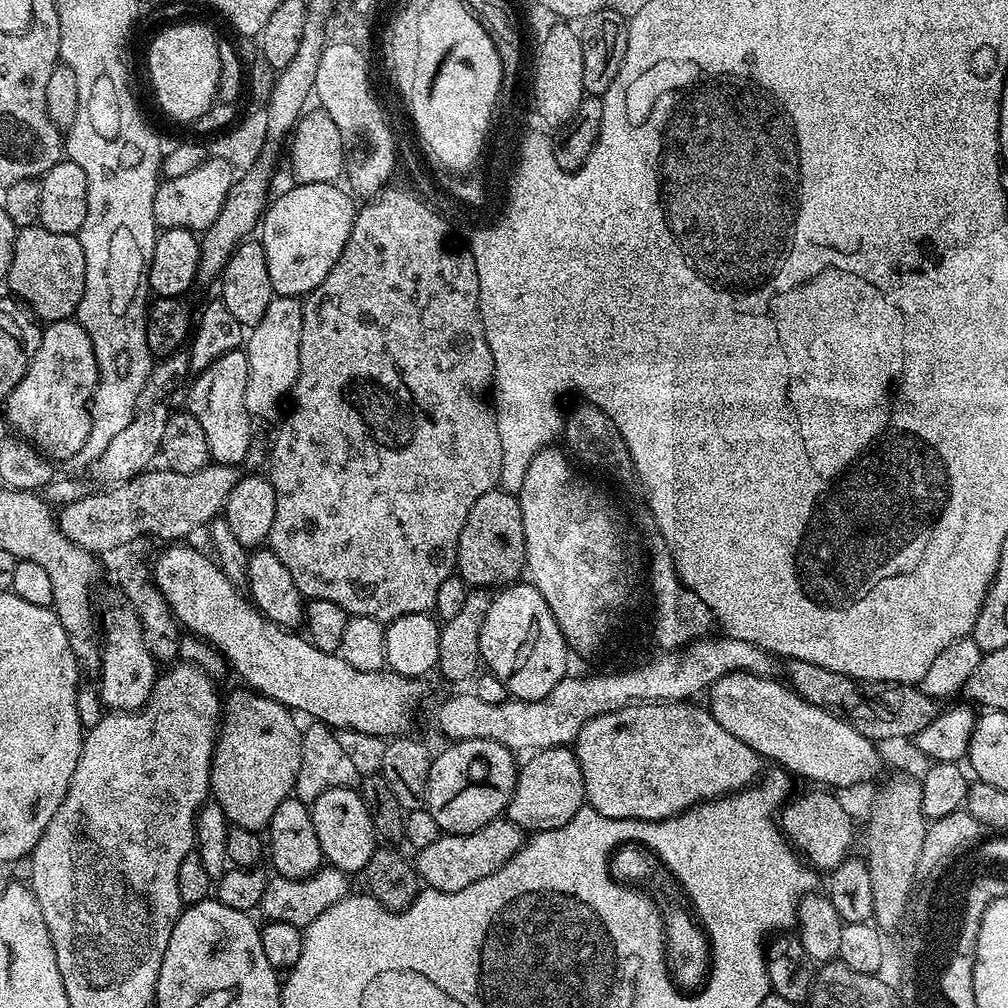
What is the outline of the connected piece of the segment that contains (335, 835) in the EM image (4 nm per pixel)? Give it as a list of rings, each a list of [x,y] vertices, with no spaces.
[[[355,787],[326,790],[326,794],[318,794],[318,798],[310,805],[310,811],[314,834],[318,834],[318,846],[324,860],[343,872],[363,873],[364,867],[377,855],[378,837],[359,791]]]

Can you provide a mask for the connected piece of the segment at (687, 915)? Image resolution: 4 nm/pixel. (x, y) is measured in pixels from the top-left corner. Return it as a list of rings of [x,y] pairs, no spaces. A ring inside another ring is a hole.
[[[667,864],[664,877],[670,882],[671,895],[680,899],[680,908],[664,902],[652,906],[656,924],[660,924],[660,964],[664,964],[664,984],[668,984],[672,996],[680,996],[680,1000],[700,1000],[700,996],[712,988],[712,980],[716,980],[716,940],[712,940],[712,928],[708,928],[708,920],[704,920],[700,904],[692,900],[688,884],[680,880],[680,872]]]

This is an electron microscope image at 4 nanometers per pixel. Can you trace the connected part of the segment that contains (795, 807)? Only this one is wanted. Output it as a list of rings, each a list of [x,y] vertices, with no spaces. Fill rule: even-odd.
[[[828,790],[812,791],[816,792],[808,792],[785,803],[778,813],[778,827],[788,837],[788,843],[813,869],[831,870],[849,855],[848,847],[856,840],[856,828],[844,813],[844,804],[836,797],[839,795]]]

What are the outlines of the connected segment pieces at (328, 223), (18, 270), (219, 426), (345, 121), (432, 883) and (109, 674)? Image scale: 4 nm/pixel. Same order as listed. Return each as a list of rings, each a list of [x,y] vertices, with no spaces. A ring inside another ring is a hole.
[[[335,183],[296,184],[269,203],[258,239],[264,245],[266,270],[270,270],[270,286],[275,295],[307,297],[338,262],[350,238],[358,208],[336,187],[340,186]]]
[[[32,224],[28,228],[21,228],[17,231],[6,283],[8,283],[9,290],[12,291],[9,293],[27,305],[37,321],[51,322],[53,320],[73,319],[78,302],[82,302],[85,282],[86,254],[82,250],[79,235],[54,234],[54,230],[46,230],[39,224]]]
[[[237,350],[222,354],[218,362],[206,366],[191,381],[192,389],[188,392],[187,411],[198,418],[202,431],[206,433],[206,446],[209,457],[215,463],[225,466],[240,466],[252,448],[253,417],[246,410],[246,378],[248,377],[248,353]]]
[[[340,42],[325,43],[322,58],[318,58],[318,78],[314,89],[315,99],[320,99],[319,107],[330,118],[334,118],[334,126],[342,134],[344,147],[344,176],[352,183],[353,188],[362,192],[366,190],[367,197],[375,197],[381,188],[389,183],[392,171],[398,168],[397,137],[393,136],[388,124],[388,117],[381,101],[374,93],[368,90],[368,83],[364,77],[364,62],[355,48],[345,47]]]
[[[497,818],[470,834],[441,834],[434,842],[430,842],[430,846],[415,853],[414,867],[419,879],[427,887],[453,892],[494,874],[494,870],[510,862],[510,858],[514,858],[514,854],[518,854],[525,843],[526,833],[523,828],[510,823],[507,818]]]
[[[120,602],[100,612],[100,700],[107,711],[132,712],[144,706],[156,684],[158,664],[142,638],[132,607]]]

